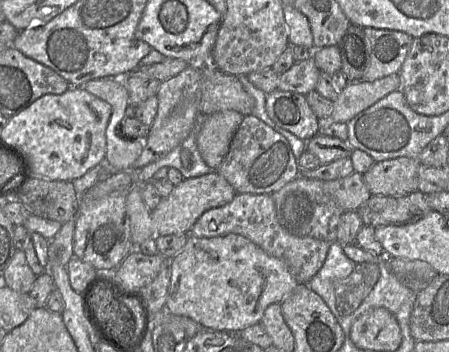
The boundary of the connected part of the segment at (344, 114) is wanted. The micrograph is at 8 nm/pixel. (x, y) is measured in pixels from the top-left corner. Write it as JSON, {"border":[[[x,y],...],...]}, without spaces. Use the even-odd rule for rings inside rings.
{"border":[[[398,73],[370,82],[363,80],[349,82],[340,90],[337,99],[334,101],[330,121],[347,123],[395,90],[400,90]]]}

